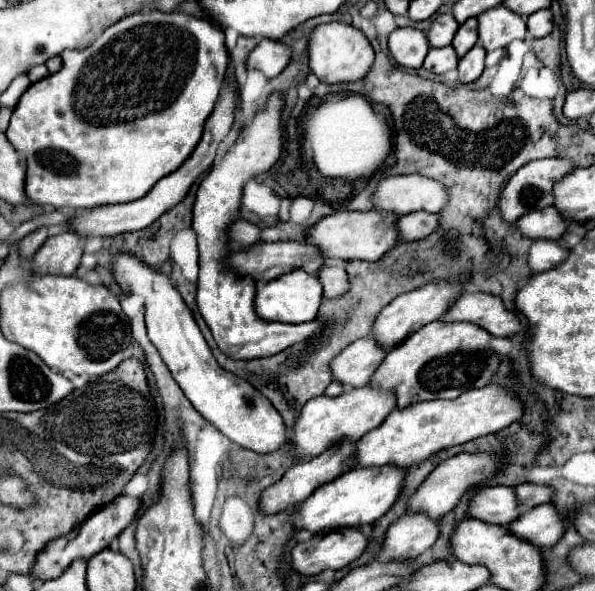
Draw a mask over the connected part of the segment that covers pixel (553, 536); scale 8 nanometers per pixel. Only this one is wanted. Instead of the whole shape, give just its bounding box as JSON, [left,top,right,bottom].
[509,504,565,548]

